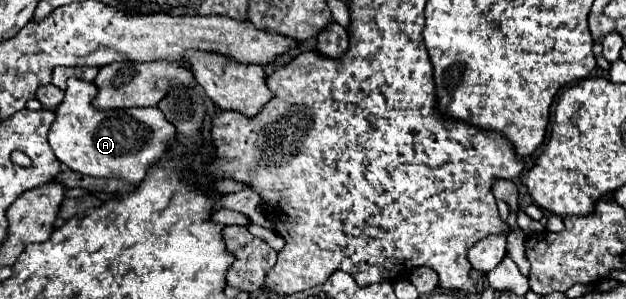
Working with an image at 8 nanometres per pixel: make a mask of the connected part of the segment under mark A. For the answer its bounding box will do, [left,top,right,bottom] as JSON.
[49,78,173,184]

